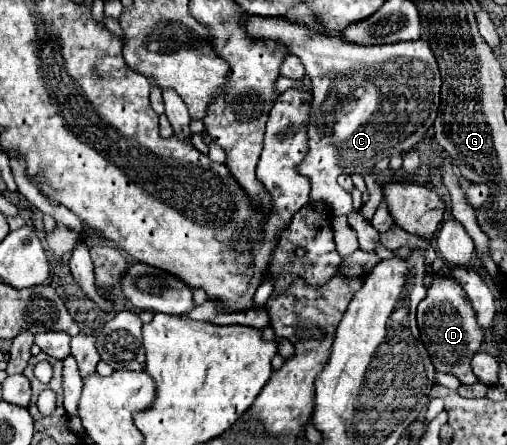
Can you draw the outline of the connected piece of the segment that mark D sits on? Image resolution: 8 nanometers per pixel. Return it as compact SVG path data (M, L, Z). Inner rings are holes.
M431 270L431 286L427 288L427 296L419 302L417 324L435 370L449 372L457 376L463 384L475 384L477 378L473 378L469 362L483 342L483 330L477 324L475 312L465 296L465 290L457 280L439 276Z

